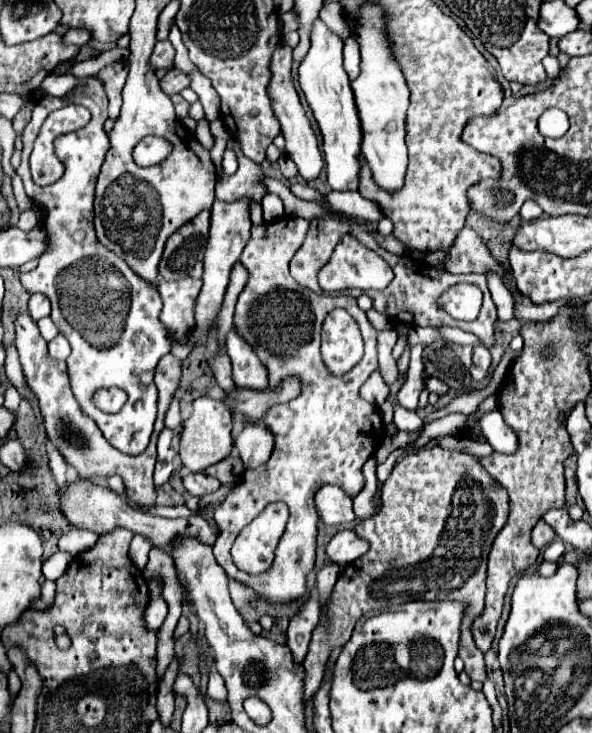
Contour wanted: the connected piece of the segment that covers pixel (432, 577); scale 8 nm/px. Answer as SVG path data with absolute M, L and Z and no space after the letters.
M432 446L414 450L396 462L382 490L380 512L370 520L360 520L354 528L370 544L370 550L342 568L328 598L326 616L312 632L304 658L304 698L310 700L320 688L328 656L350 640L354 624L366 612L410 600L468 602L458 656L464 660L466 674L484 682L484 654L474 644L472 622L484 610L486 558L498 530L506 524L508 512L506 490L486 474L474 456Z

